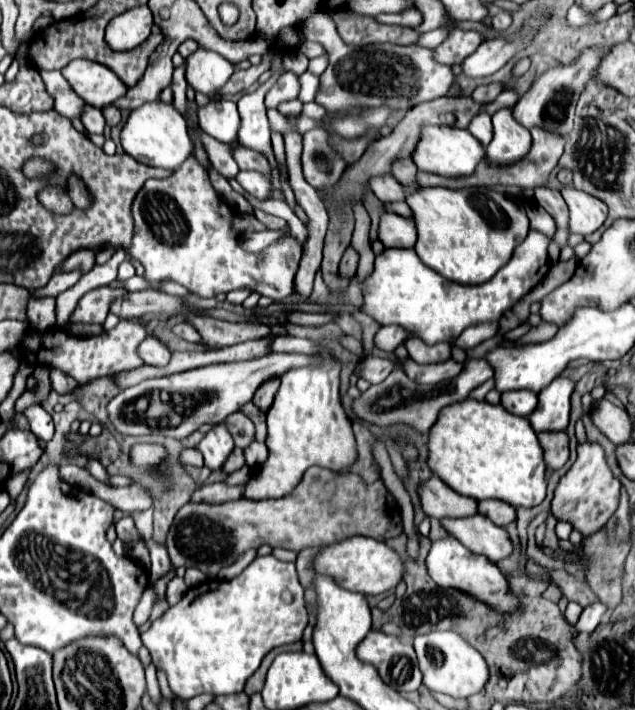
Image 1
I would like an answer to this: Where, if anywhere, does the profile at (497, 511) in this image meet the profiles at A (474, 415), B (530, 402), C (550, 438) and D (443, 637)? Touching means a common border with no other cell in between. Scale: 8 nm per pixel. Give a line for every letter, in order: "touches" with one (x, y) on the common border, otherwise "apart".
A: touches (499, 500)
B: apart
C: apart
D: apart

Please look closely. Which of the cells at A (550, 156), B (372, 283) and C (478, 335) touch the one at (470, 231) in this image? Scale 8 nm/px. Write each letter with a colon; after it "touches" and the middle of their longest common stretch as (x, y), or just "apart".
A: touches (457, 188)
B: touches (464, 284)
C: apart

